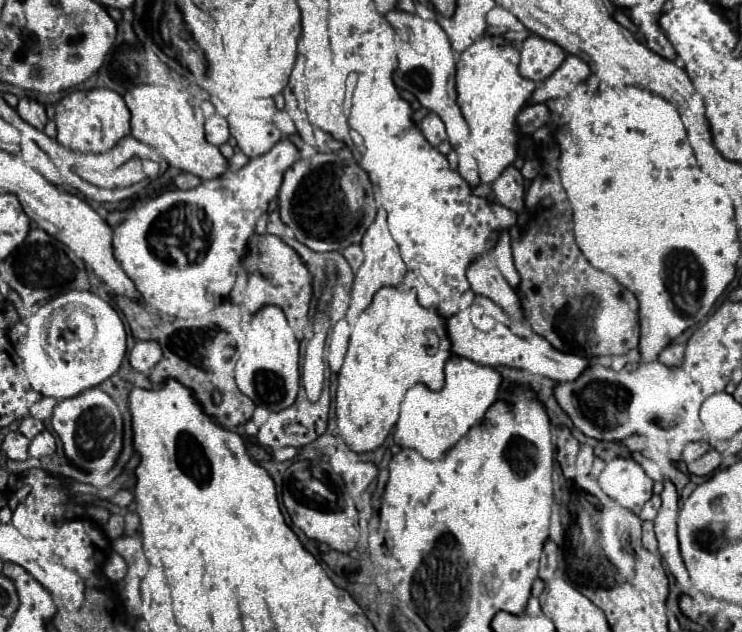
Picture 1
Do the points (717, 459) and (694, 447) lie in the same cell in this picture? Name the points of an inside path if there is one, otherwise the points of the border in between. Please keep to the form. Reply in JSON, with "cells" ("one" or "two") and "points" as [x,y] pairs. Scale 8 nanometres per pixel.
{"cells":"two","points":[[687,465],[697,460],[697,458],[704,456],[709,450]]}

